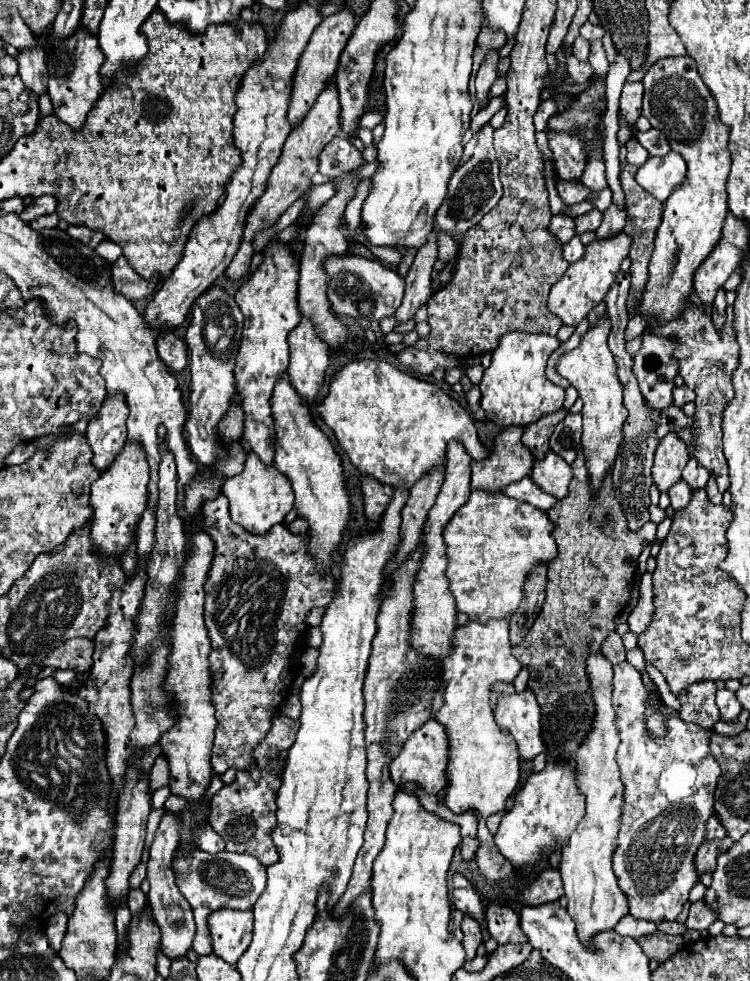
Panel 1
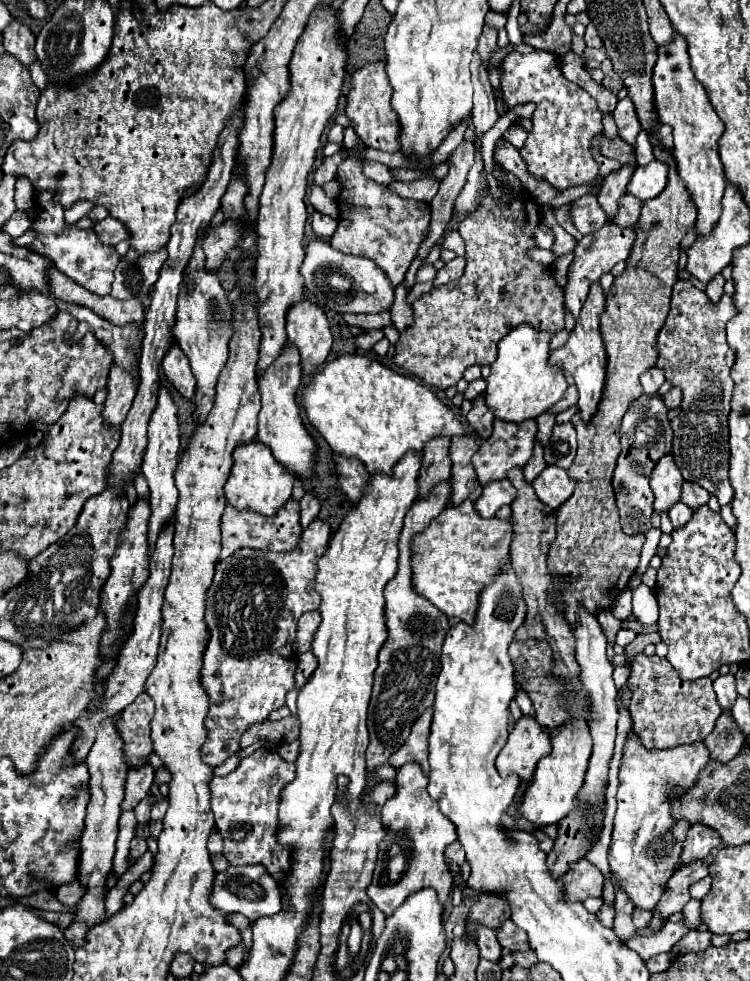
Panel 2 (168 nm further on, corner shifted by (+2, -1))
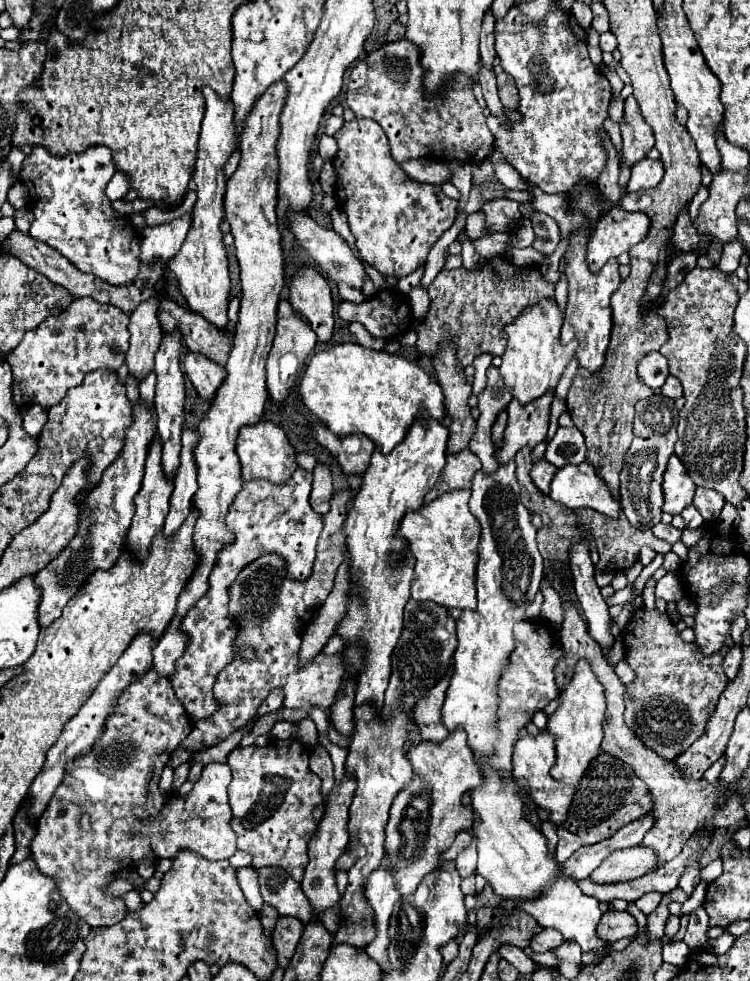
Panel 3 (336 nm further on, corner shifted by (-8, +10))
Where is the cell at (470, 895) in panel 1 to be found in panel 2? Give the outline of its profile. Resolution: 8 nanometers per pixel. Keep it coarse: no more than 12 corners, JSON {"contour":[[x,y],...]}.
{"contour":[[482,924],[478,930],[476,944],[480,958],[498,962],[502,948],[496,934]]}

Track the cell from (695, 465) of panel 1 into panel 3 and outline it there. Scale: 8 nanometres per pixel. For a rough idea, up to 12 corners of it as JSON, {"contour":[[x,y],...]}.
{"contour":[[698,487],[694,507],[706,521],[718,519],[722,493]]}

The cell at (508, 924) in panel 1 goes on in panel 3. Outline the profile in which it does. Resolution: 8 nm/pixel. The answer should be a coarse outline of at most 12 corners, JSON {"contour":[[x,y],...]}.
{"contour":[[540,929],[532,951],[548,951],[564,939],[556,929]]}

